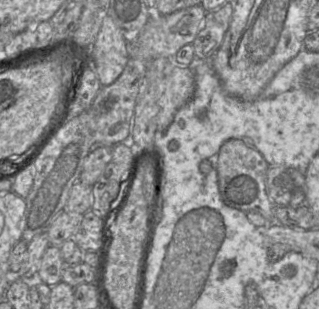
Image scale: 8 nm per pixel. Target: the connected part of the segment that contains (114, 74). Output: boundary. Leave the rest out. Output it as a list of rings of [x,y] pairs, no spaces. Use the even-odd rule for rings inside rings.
[[[111,16],[104,18],[90,49],[89,62],[93,60],[101,85],[107,86],[115,82],[124,70],[129,55],[128,43]]]

